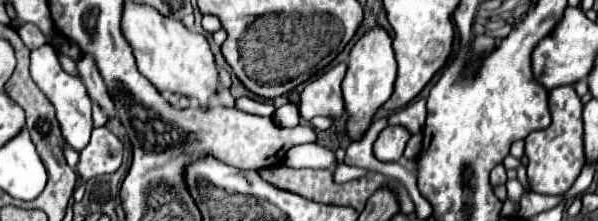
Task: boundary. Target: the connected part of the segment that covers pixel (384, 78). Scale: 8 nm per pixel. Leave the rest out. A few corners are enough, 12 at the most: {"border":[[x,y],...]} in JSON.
{"border":[[375,25],[351,49],[347,133],[363,137],[391,97],[393,39]]}

